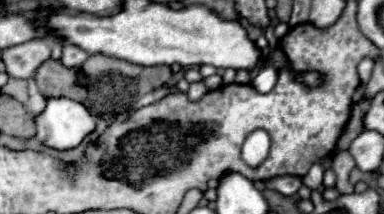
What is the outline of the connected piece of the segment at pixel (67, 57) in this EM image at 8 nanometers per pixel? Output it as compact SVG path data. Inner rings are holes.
M64 46L60 62L68 68L74 68L74 66L80 66L82 62L86 62L86 58L88 58L88 54L84 50L78 50L78 46Z

